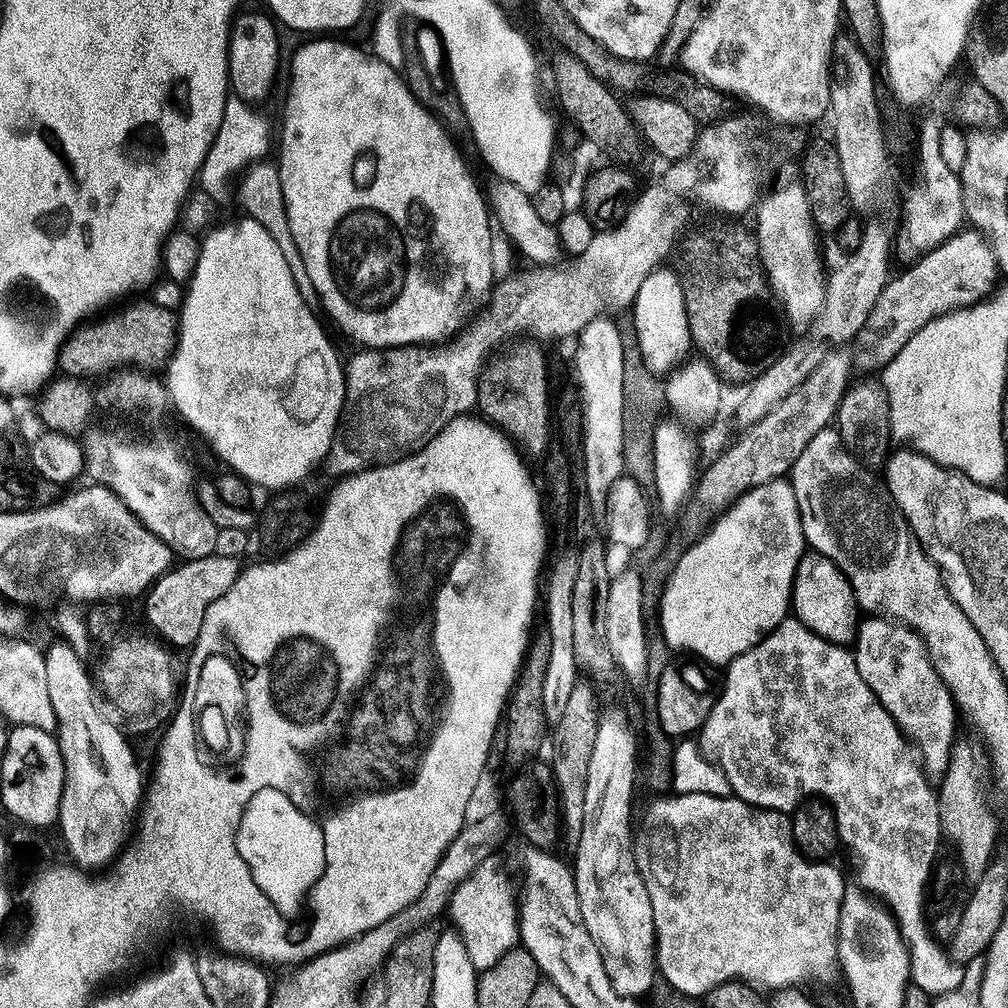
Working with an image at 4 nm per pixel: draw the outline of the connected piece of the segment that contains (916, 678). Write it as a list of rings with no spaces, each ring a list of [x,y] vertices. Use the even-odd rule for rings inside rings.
[[[876,614],[873,620],[866,619],[859,625],[854,641],[854,655],[858,674],[862,674],[862,682],[874,690],[878,702],[894,718],[894,722],[903,730],[905,736],[916,745],[917,752],[924,766],[924,771],[929,777],[943,777],[948,769],[948,759],[952,753],[952,745],[957,739],[956,720],[958,721],[958,709],[953,700],[950,690],[942,682],[938,670],[928,661],[924,651],[924,642],[920,635],[909,628],[907,624],[902,624],[898,620],[885,618],[883,615]]]

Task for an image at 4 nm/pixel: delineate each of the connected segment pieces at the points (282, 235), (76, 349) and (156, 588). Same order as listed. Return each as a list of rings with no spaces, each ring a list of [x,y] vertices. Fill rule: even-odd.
[[[253,162],[245,167],[238,183],[235,185],[236,196],[240,199],[240,208],[245,217],[258,222],[278,242],[278,250],[282,250],[282,258],[286,258],[286,266],[290,266],[290,274],[294,274],[294,282],[298,286],[298,294],[302,294],[302,302],[306,306],[316,310],[320,308],[320,295],[314,290],[314,282],[310,282],[310,274],[306,274],[306,266],[302,262],[302,254],[294,242],[294,234],[290,234],[290,222],[286,214],[286,202],[282,194],[282,182],[280,170],[275,163],[262,164]],[[240,184],[240,185],[239,185]]]
[[[151,298],[136,300],[121,312],[109,311],[101,320],[93,319],[76,328],[60,347],[58,368],[73,378],[100,376],[103,372],[135,366],[137,369],[156,370],[167,365],[168,357],[176,348],[178,316],[175,311],[164,309]]]
[[[212,554],[208,557],[190,560],[173,567],[164,573],[149,588],[145,595],[144,610],[151,626],[156,628],[167,643],[191,647],[202,630],[206,610],[214,601],[224,597],[227,590],[242,573],[240,560],[228,559],[225,555]],[[170,641],[170,642],[169,642]]]

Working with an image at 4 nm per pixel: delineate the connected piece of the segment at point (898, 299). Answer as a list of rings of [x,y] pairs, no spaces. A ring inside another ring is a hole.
[[[969,231],[957,232],[937,248],[923,253],[917,264],[889,279],[882,294],[878,294],[878,302],[874,302],[874,310],[870,310],[862,330],[855,336],[854,360],[859,367],[861,364],[864,368],[883,369],[926,322],[958,308],[979,304],[992,295],[998,284],[995,252],[983,233]]]

